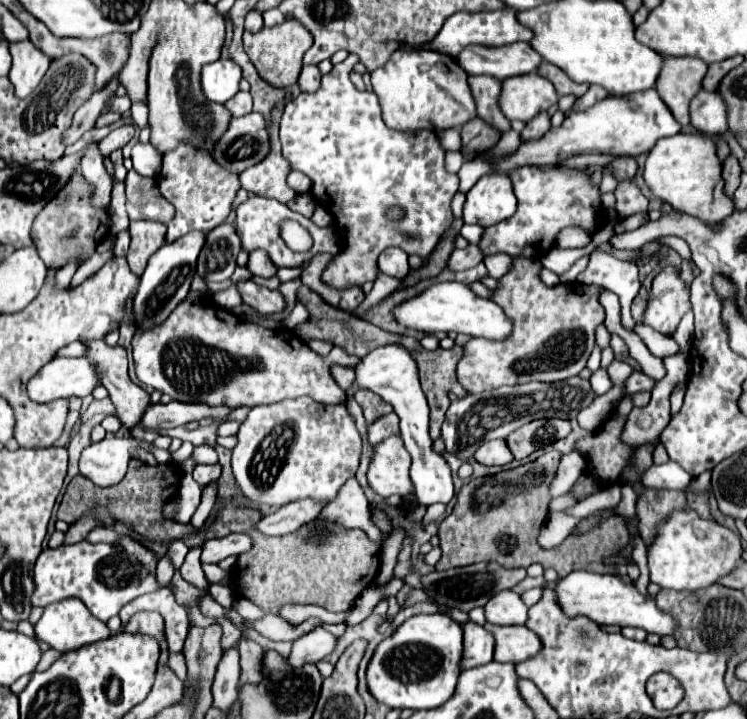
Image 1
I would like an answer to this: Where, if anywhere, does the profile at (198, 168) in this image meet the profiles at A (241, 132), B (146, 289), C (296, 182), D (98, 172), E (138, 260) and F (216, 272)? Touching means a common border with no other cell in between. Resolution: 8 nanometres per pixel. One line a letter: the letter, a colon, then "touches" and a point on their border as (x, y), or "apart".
A: touches (222, 166)
B: touches (184, 235)
C: apart
D: apart
E: touches (165, 233)
F: touches (216, 226)

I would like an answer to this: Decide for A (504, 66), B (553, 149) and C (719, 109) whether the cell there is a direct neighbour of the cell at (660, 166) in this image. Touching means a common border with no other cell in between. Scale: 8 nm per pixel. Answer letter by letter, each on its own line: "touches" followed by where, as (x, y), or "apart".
A: apart
B: touches (665, 137)
C: touches (703, 133)

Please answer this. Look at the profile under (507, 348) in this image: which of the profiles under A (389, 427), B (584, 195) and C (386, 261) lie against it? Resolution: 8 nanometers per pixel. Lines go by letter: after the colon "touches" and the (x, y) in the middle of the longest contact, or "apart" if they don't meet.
A: apart
B: touches (527, 257)
C: apart

